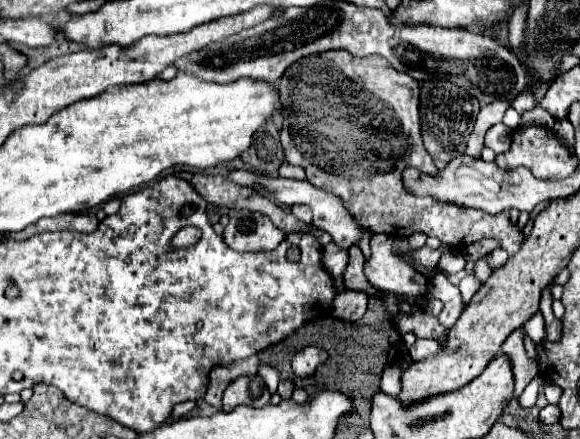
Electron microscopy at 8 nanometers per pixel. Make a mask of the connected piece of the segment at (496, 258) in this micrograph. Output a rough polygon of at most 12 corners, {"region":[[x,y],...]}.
{"region":[[496,248],[488,253],[490,267],[494,270],[505,264],[508,252]]}

